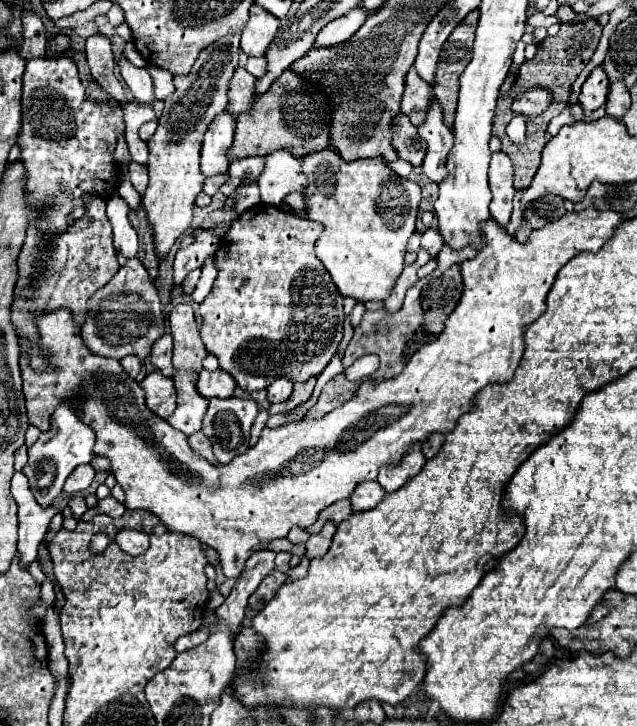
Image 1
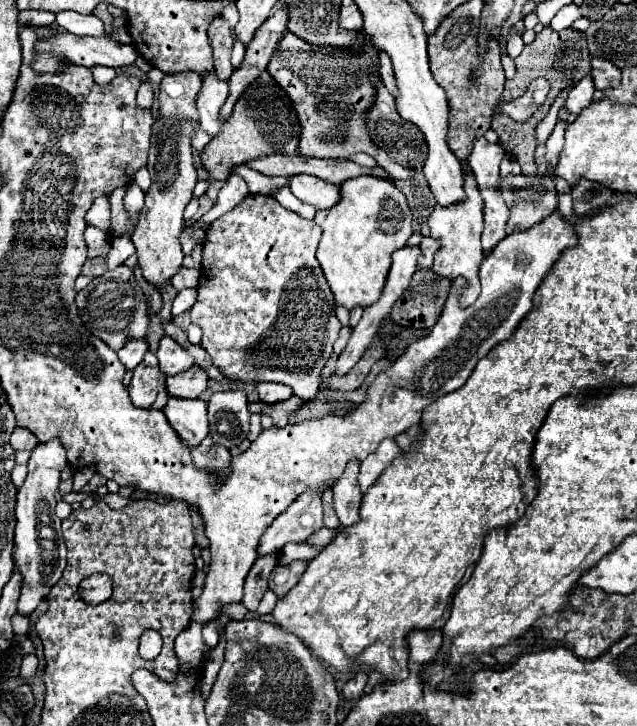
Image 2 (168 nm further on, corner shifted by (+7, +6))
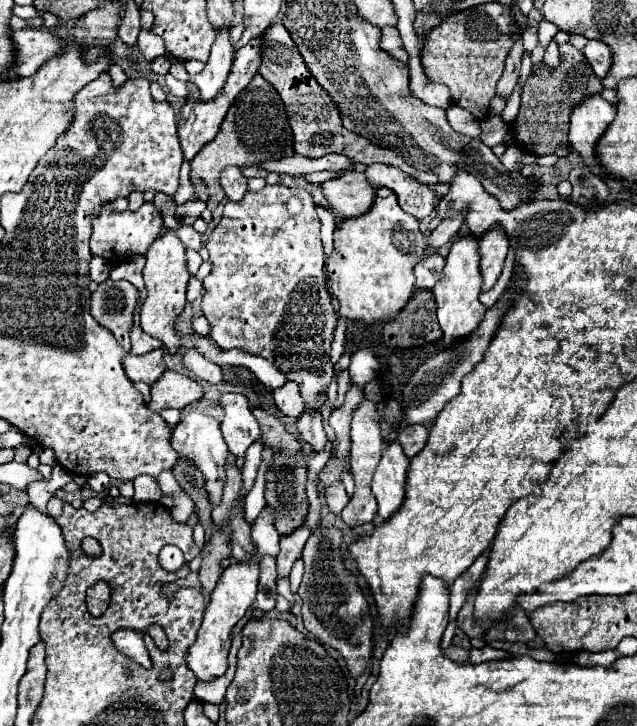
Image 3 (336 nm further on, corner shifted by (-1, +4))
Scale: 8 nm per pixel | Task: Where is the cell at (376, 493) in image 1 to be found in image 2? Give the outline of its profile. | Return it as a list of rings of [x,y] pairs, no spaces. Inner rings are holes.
[[[356,459],[348,461],[344,473],[332,487],[334,491],[334,509],[338,513],[338,519],[342,525],[354,525],[360,519],[360,501],[362,491],[358,487],[358,467],[360,463]]]

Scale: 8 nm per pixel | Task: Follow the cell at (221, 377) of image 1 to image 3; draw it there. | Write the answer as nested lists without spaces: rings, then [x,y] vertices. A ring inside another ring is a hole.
[[[166,371],[160,381],[152,385],[152,401],[148,407],[158,413],[164,407],[174,407],[174,409],[184,409],[186,405],[202,399],[204,389],[198,381],[176,373],[176,371]]]

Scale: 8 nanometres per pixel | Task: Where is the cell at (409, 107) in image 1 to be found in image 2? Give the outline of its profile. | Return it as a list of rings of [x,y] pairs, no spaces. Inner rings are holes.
[[[380,51],[380,77],[382,77],[382,83],[388,87],[388,91],[390,91],[392,95],[396,95],[394,69],[392,69],[392,63],[390,63],[388,53],[384,53],[384,51]]]

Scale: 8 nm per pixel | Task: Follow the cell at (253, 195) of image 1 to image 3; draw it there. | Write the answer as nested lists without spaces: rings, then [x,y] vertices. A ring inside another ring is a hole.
[[[228,167],[228,169],[224,169],[224,173],[220,177],[220,185],[230,201],[240,201],[248,193],[246,183],[248,183],[248,179],[242,175],[240,167]]]

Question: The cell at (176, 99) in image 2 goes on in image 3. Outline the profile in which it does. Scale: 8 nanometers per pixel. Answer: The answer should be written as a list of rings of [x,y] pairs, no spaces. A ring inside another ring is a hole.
[[[166,229],[162,237],[156,237],[146,253],[146,267],[144,267],[144,283],[148,297],[140,311],[140,327],[150,333],[152,337],[160,339],[164,347],[168,347],[170,353],[176,353],[182,345],[182,339],[174,331],[174,319],[182,313],[186,305],[186,285],[190,279],[188,267],[186,267],[186,245],[176,235],[176,229]]]

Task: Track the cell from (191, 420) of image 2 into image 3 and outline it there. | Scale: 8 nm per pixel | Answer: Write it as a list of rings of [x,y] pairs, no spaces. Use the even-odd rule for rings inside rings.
[[[188,411],[180,423],[176,425],[174,433],[172,433],[172,449],[190,459],[198,471],[202,471],[202,475],[206,477],[206,491],[210,493],[212,501],[220,501],[222,497],[222,471],[224,471],[224,465],[226,465],[226,453],[228,453],[228,447],[222,439],[222,433],[220,433],[220,423],[208,415],[202,415],[198,411]]]

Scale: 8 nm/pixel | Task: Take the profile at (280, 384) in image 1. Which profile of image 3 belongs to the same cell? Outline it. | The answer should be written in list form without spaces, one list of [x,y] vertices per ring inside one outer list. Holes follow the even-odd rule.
[[[292,381],[274,389],[274,401],[276,401],[276,407],[284,415],[290,415],[290,417],[298,417],[304,409],[304,401],[300,397],[300,387],[298,387],[298,383],[292,383]]]

